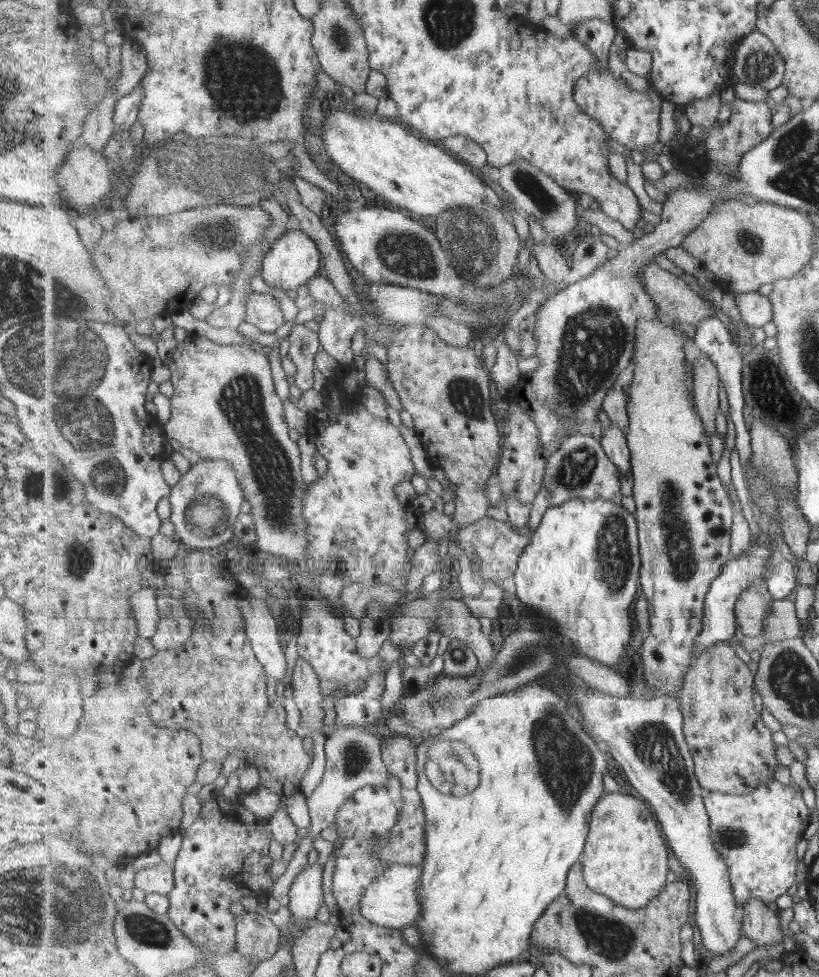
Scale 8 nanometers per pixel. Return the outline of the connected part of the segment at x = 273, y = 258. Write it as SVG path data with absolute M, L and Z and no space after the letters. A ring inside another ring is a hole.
M287 230L279 236L263 258L261 276L266 285L272 290L297 290L299 286L308 285L311 278L320 272L321 263L324 262L322 250L318 242L309 238L303 230Z

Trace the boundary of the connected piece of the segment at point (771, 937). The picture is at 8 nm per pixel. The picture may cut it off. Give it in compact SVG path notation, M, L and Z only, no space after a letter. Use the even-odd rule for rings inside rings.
M759 898L749 900L744 907L743 936L750 938L756 946L775 946L782 942L781 922L771 904L765 904Z

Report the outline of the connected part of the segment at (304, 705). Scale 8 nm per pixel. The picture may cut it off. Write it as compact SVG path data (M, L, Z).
M299 656L292 674L293 700L302 714L301 726L321 732L325 712L323 712L324 697L319 680L321 679L316 674L313 665Z

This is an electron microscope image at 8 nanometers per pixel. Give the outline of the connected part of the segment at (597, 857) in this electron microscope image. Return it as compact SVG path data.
M606 793L593 812L587 848L583 854L585 880L591 888L607 894L615 900L615 904L625 908L647 908L668 884L671 852L652 811L645 800L622 793Z

